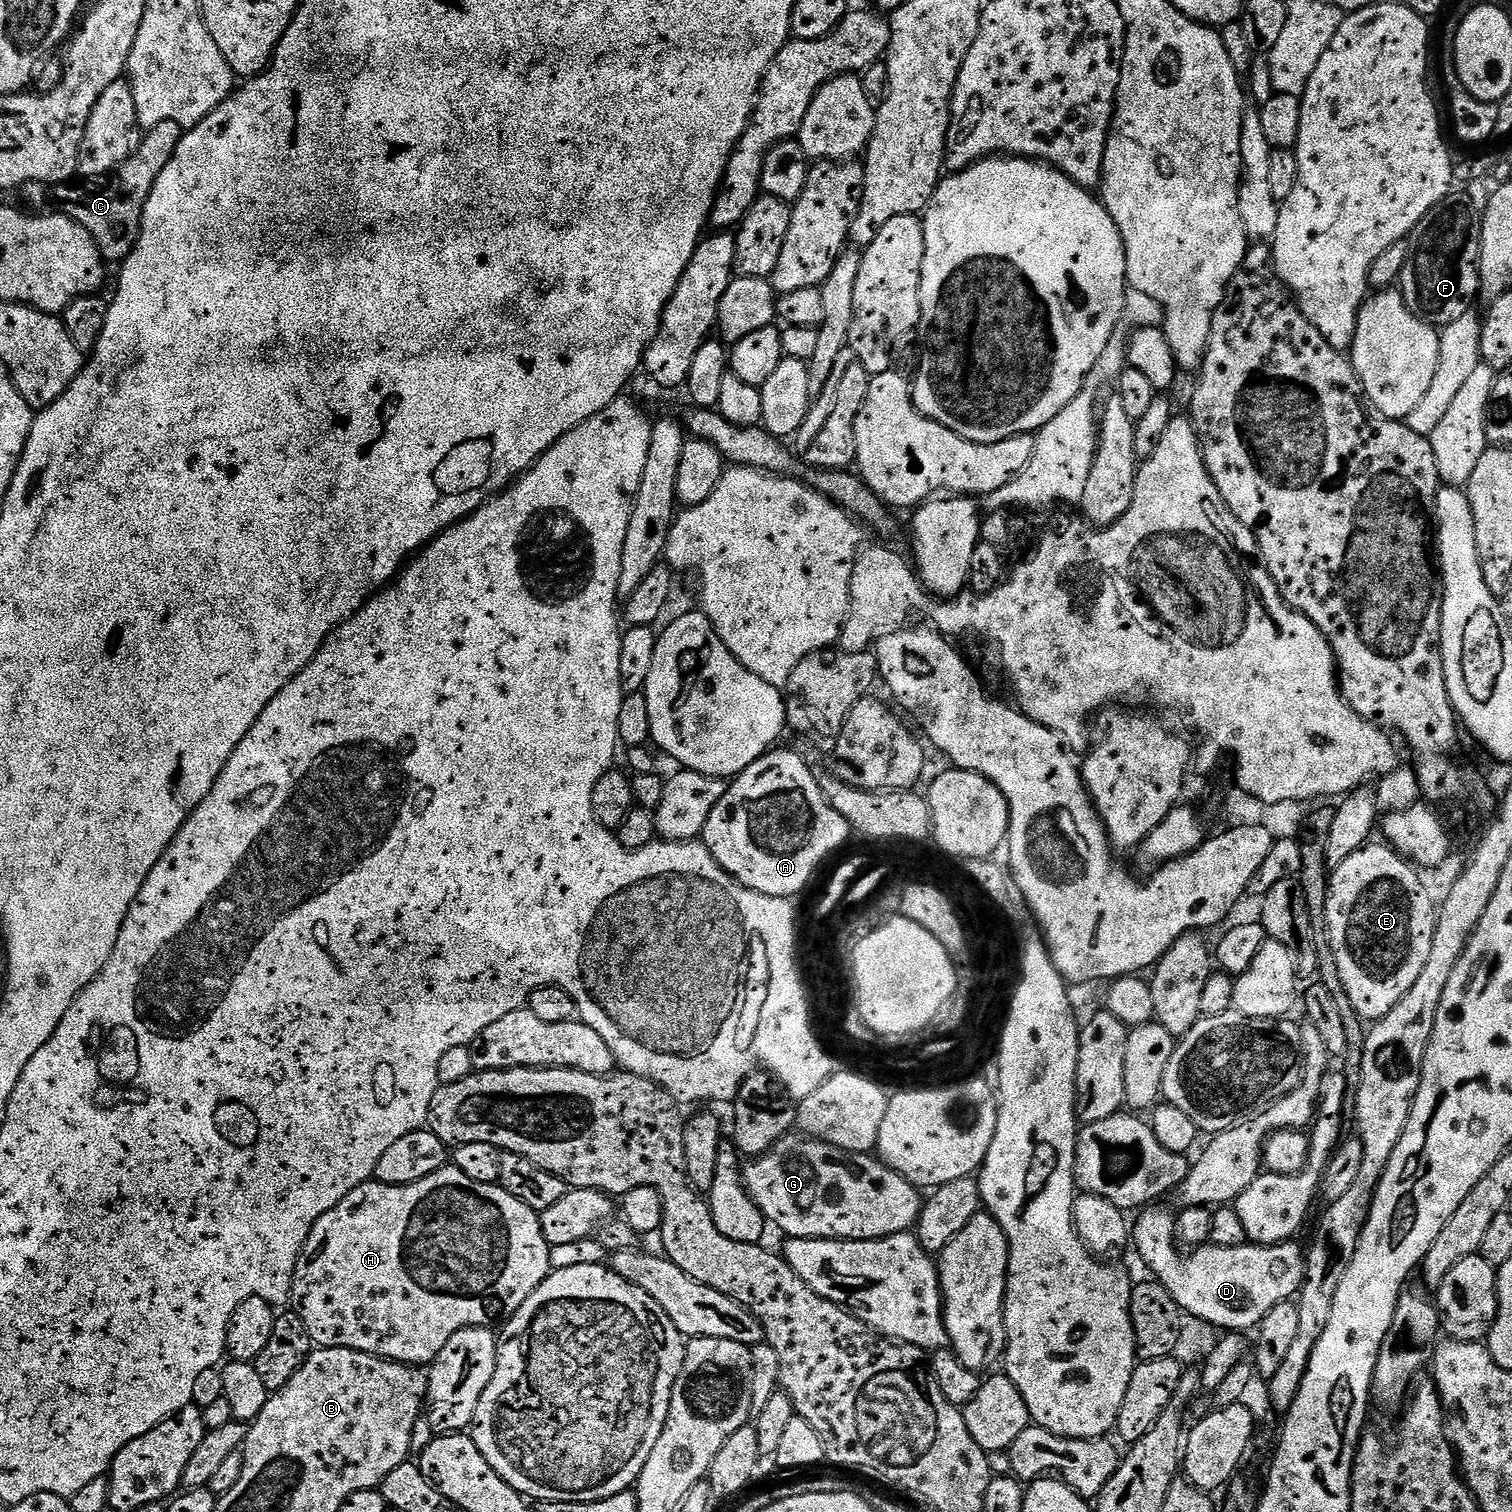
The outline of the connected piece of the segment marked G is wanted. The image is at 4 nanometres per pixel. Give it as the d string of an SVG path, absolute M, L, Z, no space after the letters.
M793 1130L787 1136L775 1144L770 1152L763 1152L761 1156L749 1159L742 1168L744 1174L744 1184L748 1187L756 1205L762 1210L765 1221L777 1224L785 1233L785 1237L791 1238L814 1238L815 1240L881 1240L887 1236L893 1236L899 1232L907 1232L917 1227L922 1211L921 1189L917 1185L911 1184L901 1172L895 1172L888 1167L883 1160L875 1155L866 1152L843 1152L841 1148L836 1148L833 1144L828 1144L824 1140L815 1140L810 1136L805 1136L799 1130Z

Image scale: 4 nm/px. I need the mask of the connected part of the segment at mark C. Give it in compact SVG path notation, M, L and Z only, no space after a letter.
M158 122L158 126L143 133L135 154L115 170L80 182L84 184L69 182L55 185L51 189L51 199L56 199L56 204L60 207L57 209L74 222L78 222L92 235L105 261L122 262L134 250L140 237L146 202L150 198L156 179L162 174L162 170L166 170L166 162L174 158L178 142L184 133L185 129L178 122Z

